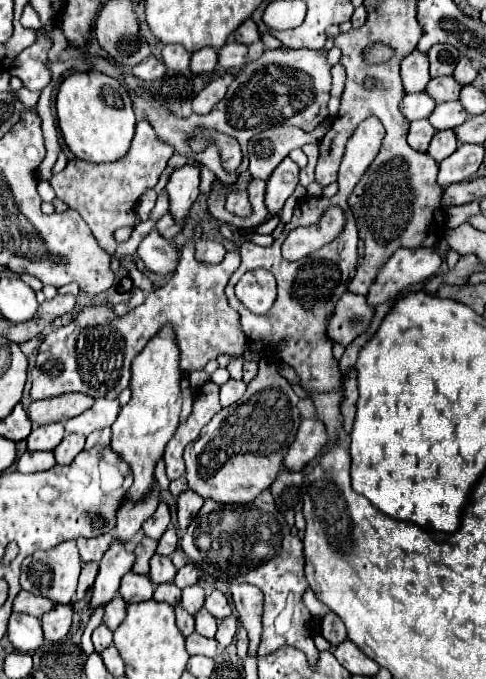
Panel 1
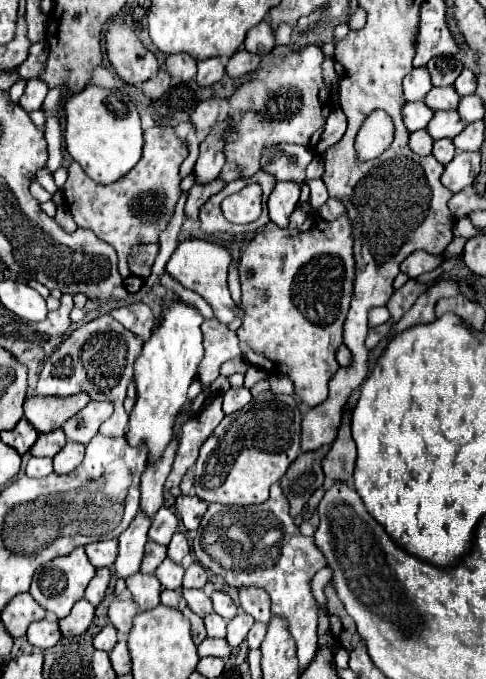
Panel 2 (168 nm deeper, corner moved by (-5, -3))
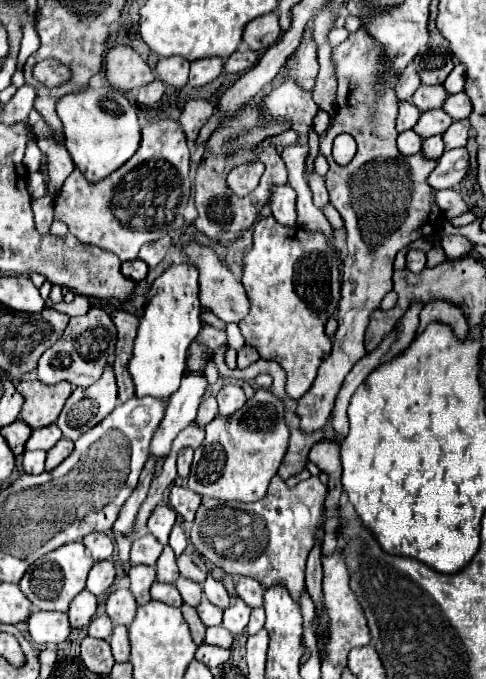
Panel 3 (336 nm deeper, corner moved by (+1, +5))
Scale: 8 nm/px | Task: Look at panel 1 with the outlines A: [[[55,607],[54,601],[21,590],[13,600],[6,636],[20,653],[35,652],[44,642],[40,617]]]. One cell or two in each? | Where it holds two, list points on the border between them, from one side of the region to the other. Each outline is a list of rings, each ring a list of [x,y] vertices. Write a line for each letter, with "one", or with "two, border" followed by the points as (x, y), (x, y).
A: two, border (12, 612), (25, 612), (39, 618)

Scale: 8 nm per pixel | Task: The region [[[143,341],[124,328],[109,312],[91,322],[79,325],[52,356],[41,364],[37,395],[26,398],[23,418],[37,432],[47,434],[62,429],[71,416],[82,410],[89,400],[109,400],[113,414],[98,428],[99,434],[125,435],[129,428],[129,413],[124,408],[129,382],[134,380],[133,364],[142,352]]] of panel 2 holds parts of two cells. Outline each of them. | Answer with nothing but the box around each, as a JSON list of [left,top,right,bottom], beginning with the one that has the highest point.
[[36,312,143,435],[23,392,90,434]]

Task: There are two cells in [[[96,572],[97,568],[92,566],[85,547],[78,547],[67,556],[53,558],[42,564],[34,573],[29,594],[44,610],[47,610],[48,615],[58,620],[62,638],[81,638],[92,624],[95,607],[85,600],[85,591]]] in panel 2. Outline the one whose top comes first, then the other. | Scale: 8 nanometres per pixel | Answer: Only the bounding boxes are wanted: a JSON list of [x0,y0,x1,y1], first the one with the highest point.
[[29,547,97,620],[58,599,95,638]]

